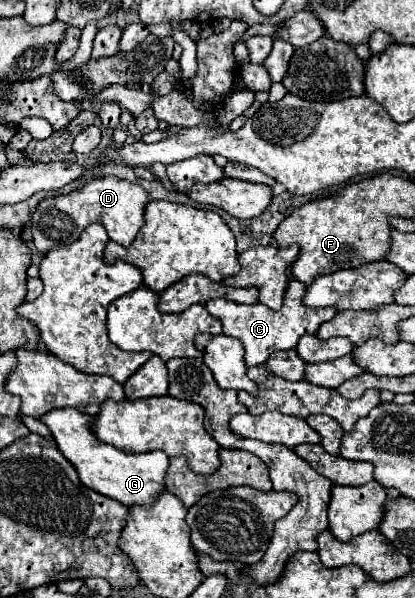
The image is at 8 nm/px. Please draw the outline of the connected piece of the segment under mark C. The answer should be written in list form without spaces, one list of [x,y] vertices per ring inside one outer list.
[[[292,280],[288,284],[288,290],[286,290],[286,296],[284,296],[284,306],[282,310],[274,312],[270,310],[268,306],[264,304],[238,304],[238,302],[232,302],[232,300],[226,300],[226,298],[220,298],[220,300],[210,300],[206,302],[206,310],[220,318],[222,320],[222,326],[224,326],[224,334],[226,336],[232,336],[232,338],[238,338],[246,350],[244,354],[244,362],[246,366],[262,366],[266,364],[266,360],[270,358],[270,354],[278,352],[278,350],[290,350],[296,346],[296,342],[300,340],[300,336],[304,334],[316,334],[320,324],[332,320],[336,316],[336,308],[334,306],[328,306],[328,308],[310,308],[302,302],[306,294],[306,284],[298,282],[298,280]]]

